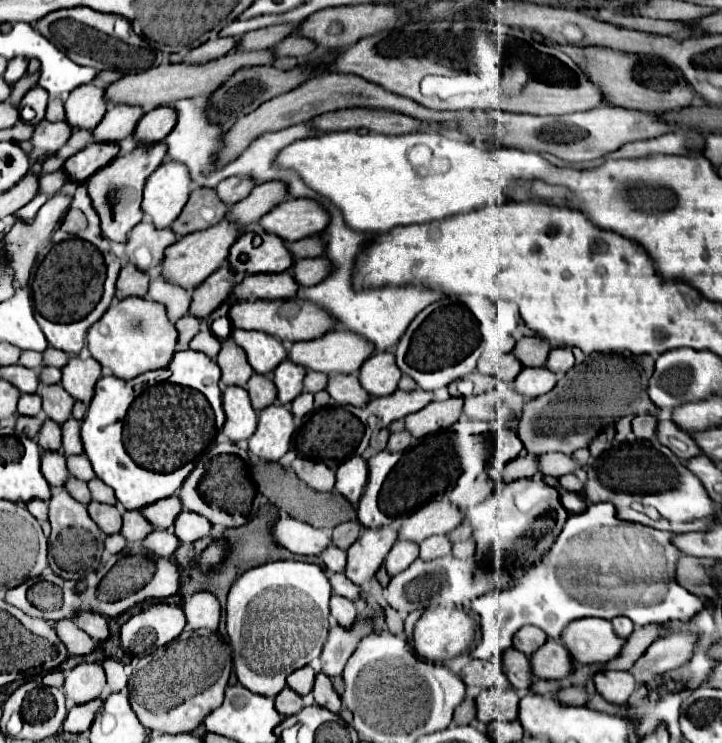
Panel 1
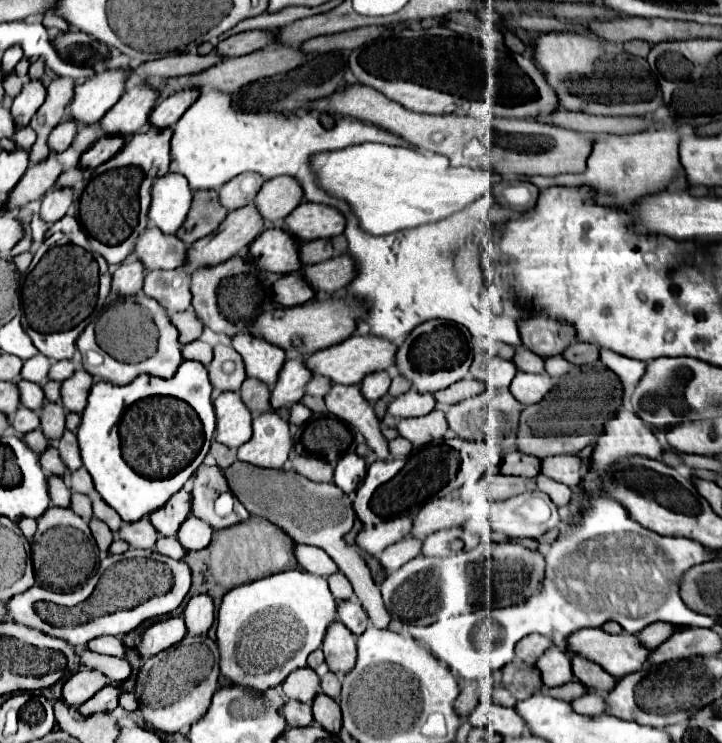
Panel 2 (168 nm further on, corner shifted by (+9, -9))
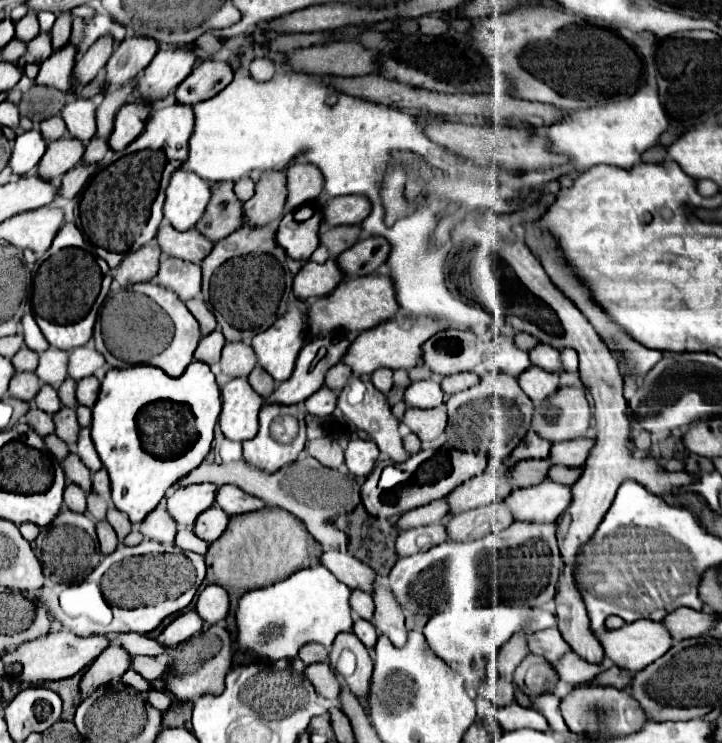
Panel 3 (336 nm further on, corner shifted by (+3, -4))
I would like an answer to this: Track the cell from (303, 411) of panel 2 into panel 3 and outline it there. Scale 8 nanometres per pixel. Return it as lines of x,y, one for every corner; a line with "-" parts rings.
323,386
319,388
319,392
315,392
315,396
309,396
305,400
305,408
309,414
315,416
329,416
337,406
337,392

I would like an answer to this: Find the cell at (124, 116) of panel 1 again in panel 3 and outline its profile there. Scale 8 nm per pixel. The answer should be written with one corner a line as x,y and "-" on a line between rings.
173,46
169,50
159,50
155,58
145,68
145,74
139,78
137,94
145,100
161,100
169,94
171,88
177,88
181,80
191,74
197,60
195,48

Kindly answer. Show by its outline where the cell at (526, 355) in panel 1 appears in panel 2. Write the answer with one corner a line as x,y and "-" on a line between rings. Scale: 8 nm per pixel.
517,347
513,363
517,365
519,371
525,371
525,373
543,373
543,359
537,357
535,353
531,353
525,347

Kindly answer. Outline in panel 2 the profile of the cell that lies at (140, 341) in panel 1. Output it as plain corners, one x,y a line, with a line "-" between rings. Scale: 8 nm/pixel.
137,297
137,299
139,301
135,303
149,309
159,331
159,341
157,341
157,351
149,359
133,363
135,373
147,373
147,375
155,375
161,379
169,379
175,375
179,363
183,361
181,345
177,341
177,329
169,323
165,309
155,299
149,299
149,297

